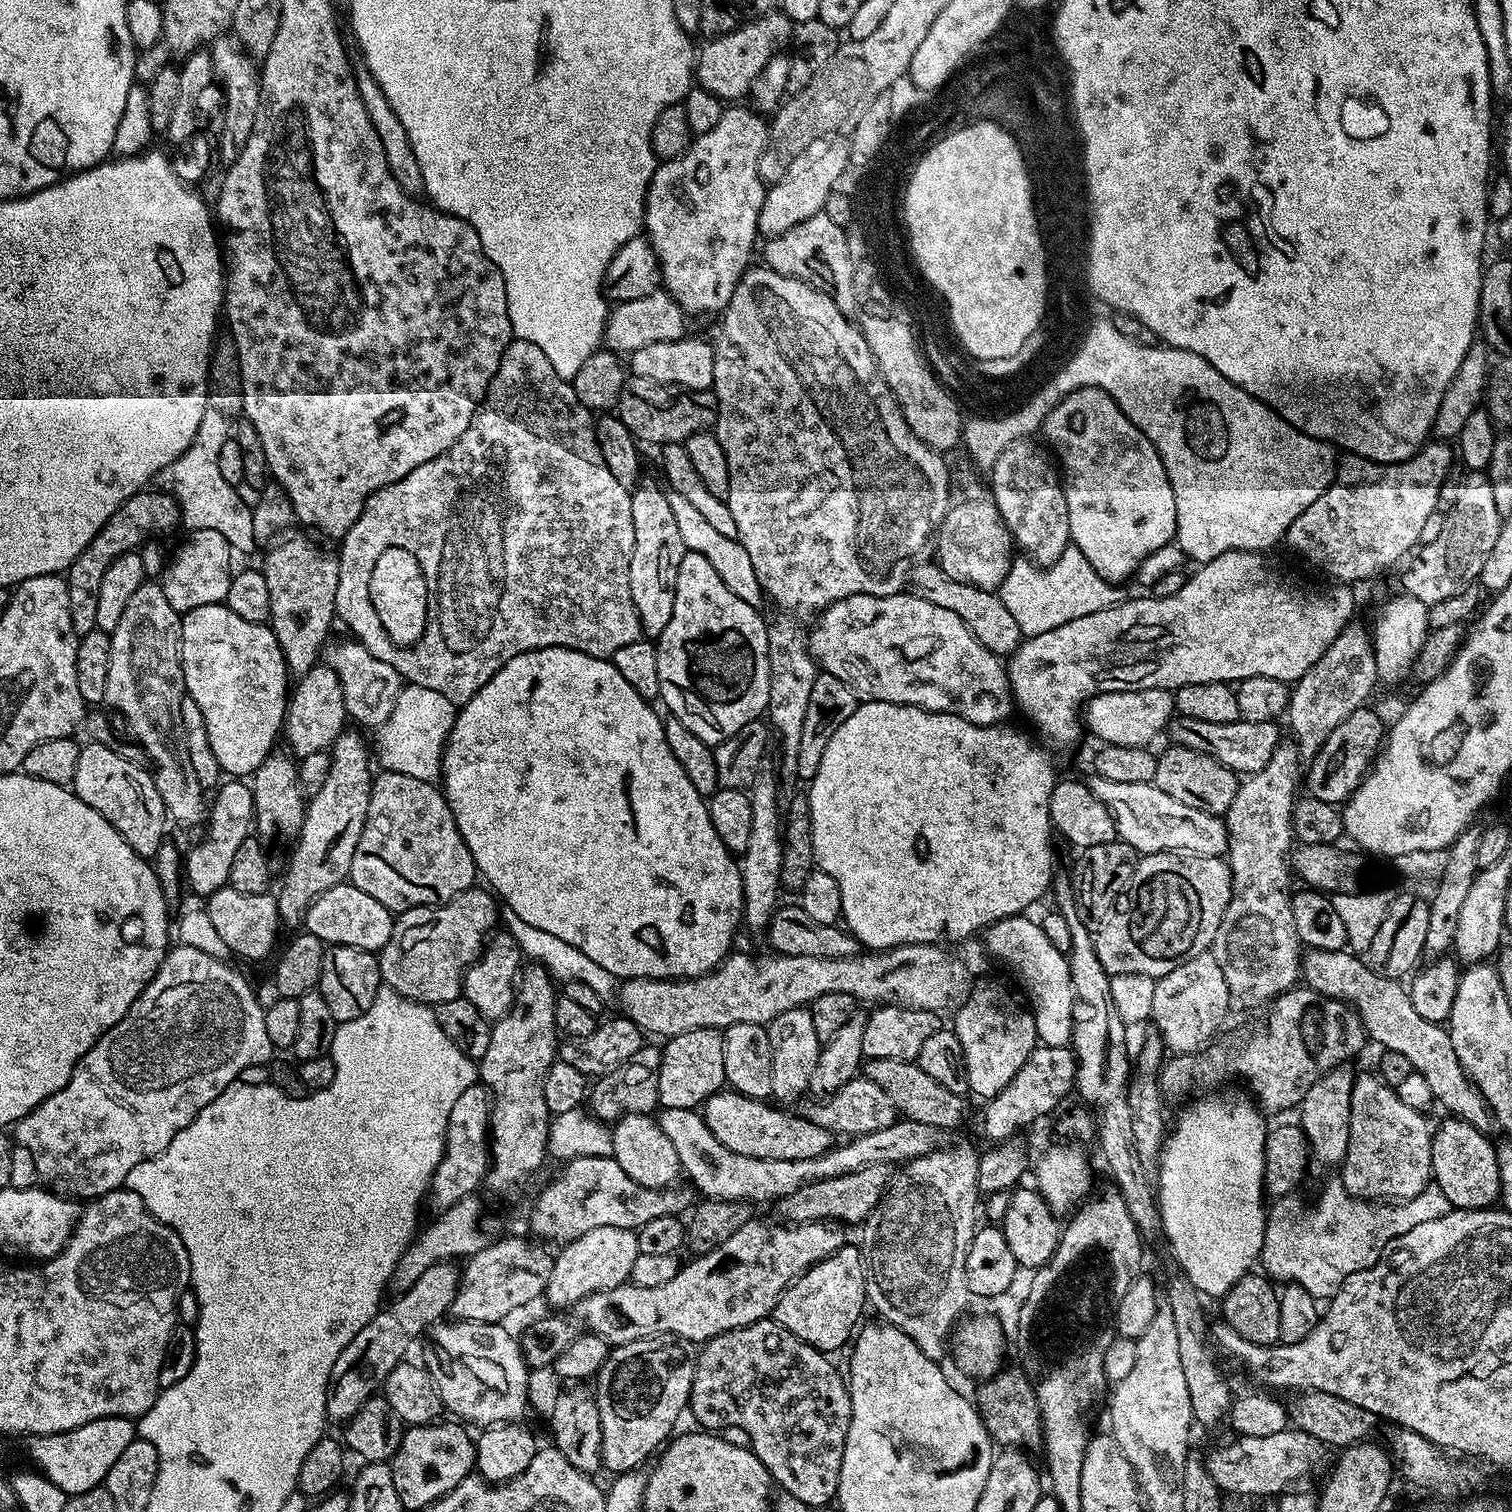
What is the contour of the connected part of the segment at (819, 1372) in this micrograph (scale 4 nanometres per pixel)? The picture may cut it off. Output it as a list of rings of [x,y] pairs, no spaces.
[[[765,1318],[754,1322],[750,1326],[742,1326],[738,1330],[726,1330],[722,1334],[718,1334],[714,1338],[705,1340],[700,1352],[694,1356],[694,1367],[692,1369],[692,1389],[688,1395],[688,1408],[690,1416],[697,1420],[699,1427],[704,1430],[721,1430],[728,1426],[738,1426],[748,1433],[751,1440],[752,1453],[762,1462],[762,1466],[766,1466],[766,1470],[772,1476],[773,1481],[783,1491],[789,1492],[794,1498],[808,1504],[812,1510],[817,1510],[823,1504],[833,1503],[836,1500],[836,1491],[838,1490],[838,1482],[842,1474],[842,1454],[846,1450],[846,1438],[850,1430],[850,1418],[852,1417],[852,1396],[848,1393],[848,1386],[845,1377],[831,1364],[829,1357],[825,1353],[820,1352],[814,1346],[810,1346],[806,1342],[802,1342],[802,1338],[798,1338],[794,1334],[790,1334],[790,1330],[786,1330],[777,1320]]]

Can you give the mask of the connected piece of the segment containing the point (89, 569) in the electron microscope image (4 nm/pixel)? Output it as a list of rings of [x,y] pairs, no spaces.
[[[141,490],[135,492],[106,523],[100,527],[100,532],[72,560],[72,565],[66,570],[68,593],[70,594],[70,622],[77,637],[85,636],[97,631],[96,619],[98,618],[98,586],[102,582],[102,574],[118,558],[127,552],[135,552],[147,543],[154,532],[168,532],[172,527],[181,523],[180,504],[171,491],[148,492]]]

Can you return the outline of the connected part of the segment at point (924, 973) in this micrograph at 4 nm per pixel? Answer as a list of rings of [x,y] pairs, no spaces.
[[[900,944],[896,948],[885,948],[883,950],[864,950],[855,956],[847,956],[846,958],[810,958],[809,956],[782,956],[779,954],[767,954],[768,956],[760,956],[755,960],[752,956],[747,956],[739,950],[733,951],[725,956],[723,962],[718,968],[712,969],[711,972],[695,976],[689,980],[651,980],[650,978],[634,978],[633,980],[625,980],[619,985],[618,1005],[619,1011],[627,1016],[629,1020],[633,1020],[640,1027],[640,1031],[645,1034],[660,1036],[659,1038],[667,1038],[669,1036],[677,1036],[678,1034],[686,1034],[690,1030],[698,1030],[699,1028],[718,1028],[725,1029],[734,1026],[738,1022],[750,1022],[751,1024],[762,1024],[767,1026],[774,1018],[778,1018],[778,1014],[782,1014],[791,1008],[803,1008],[811,1005],[814,998],[822,998],[822,994],[850,994],[857,1002],[868,1003],[868,1006],[879,1006],[881,1004],[901,1004],[904,1008],[914,1008],[916,1010],[930,1010],[937,1014],[944,1014],[944,1011],[955,1010],[968,999],[974,987],[974,979],[972,980],[972,972],[959,960],[956,956],[951,956],[947,952],[947,947],[939,944]]]

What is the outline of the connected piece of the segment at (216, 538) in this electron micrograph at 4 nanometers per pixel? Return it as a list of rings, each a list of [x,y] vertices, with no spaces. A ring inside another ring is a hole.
[[[200,529],[191,531],[188,542],[176,552],[176,556],[165,567],[160,585],[170,606],[181,614],[198,606],[217,604],[228,597],[232,577],[230,556],[232,550],[222,534],[216,530]]]

